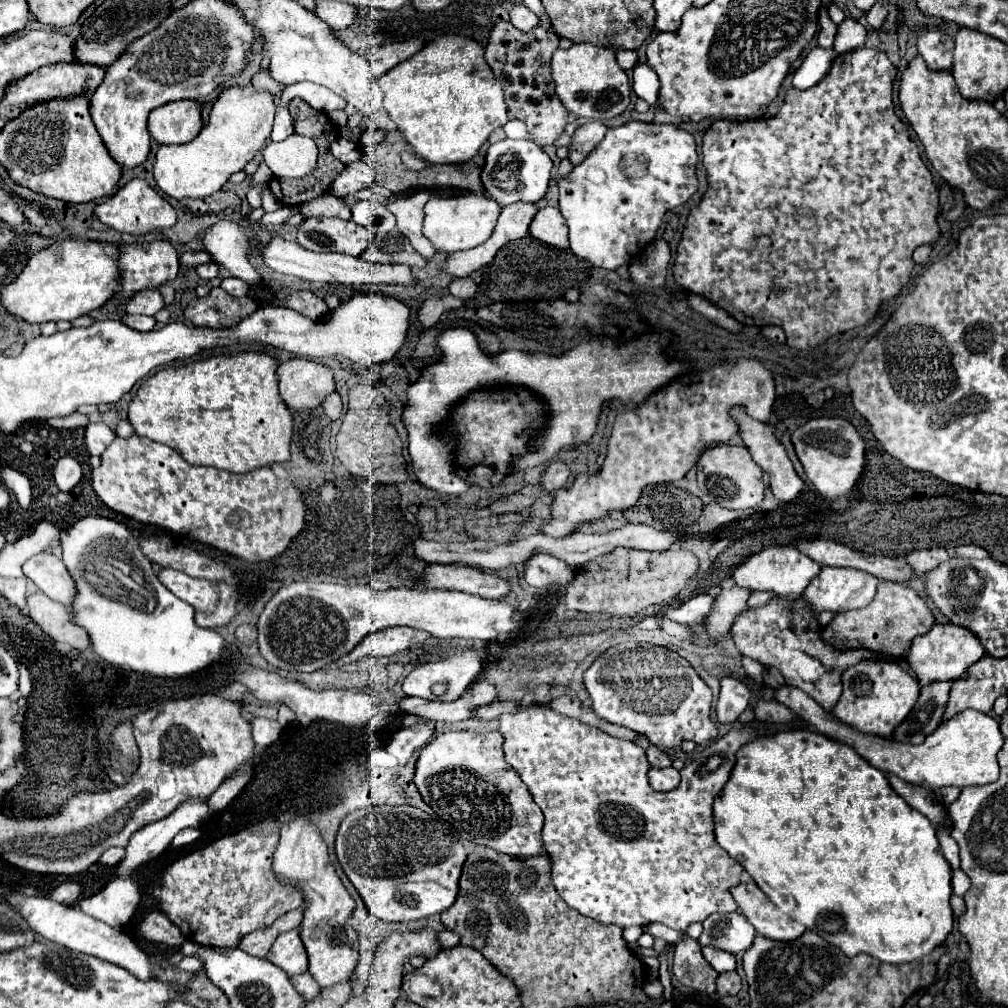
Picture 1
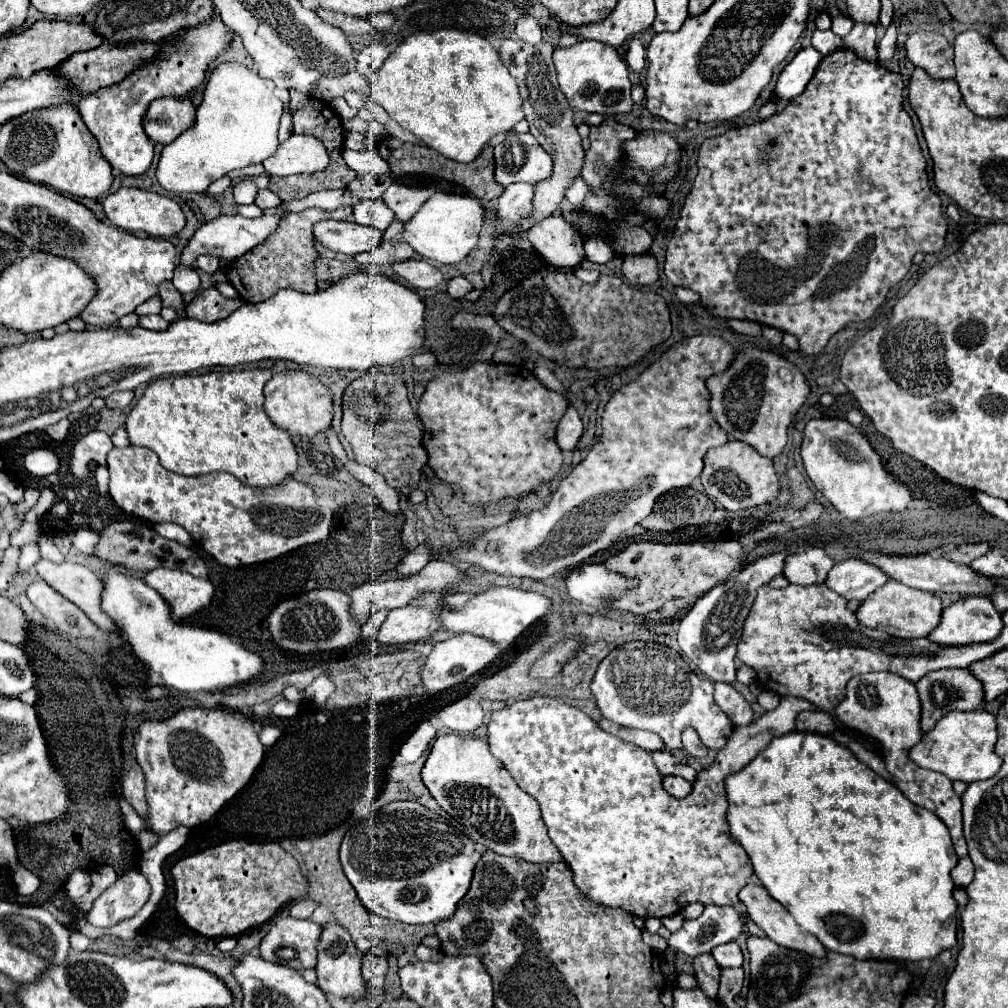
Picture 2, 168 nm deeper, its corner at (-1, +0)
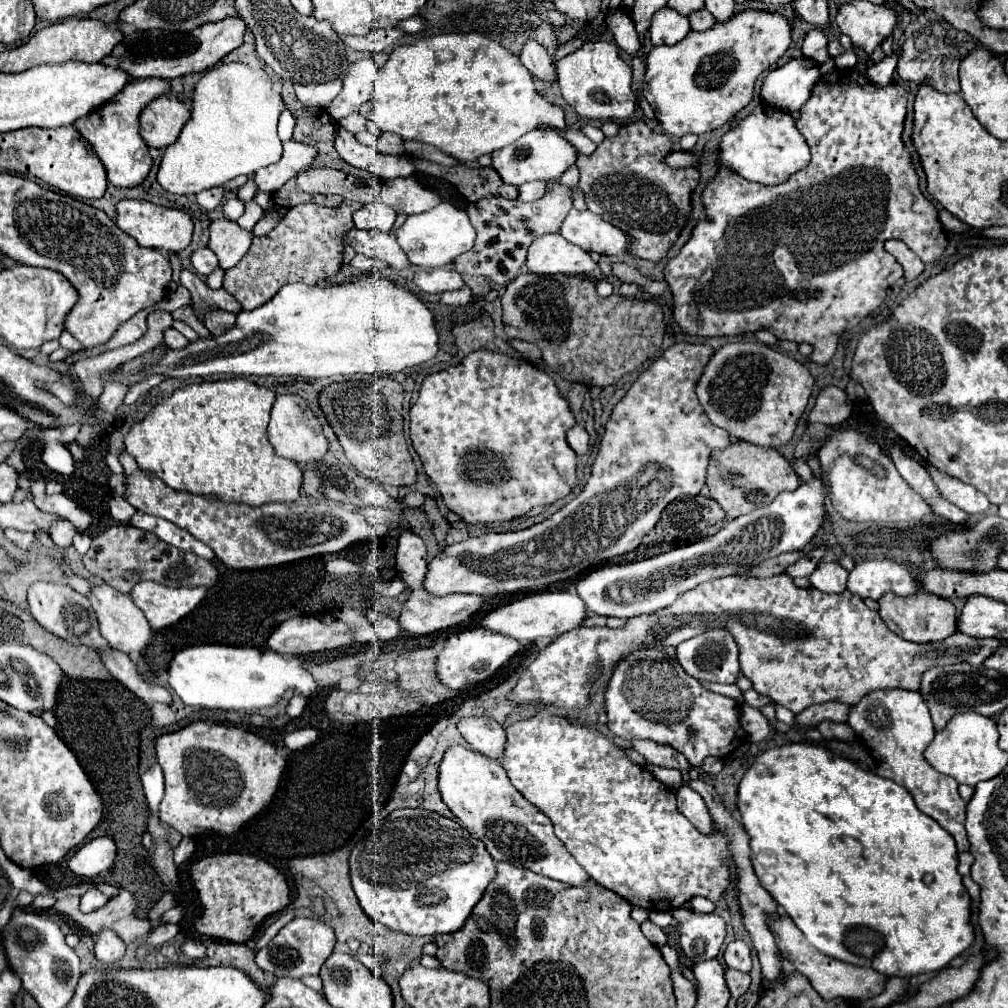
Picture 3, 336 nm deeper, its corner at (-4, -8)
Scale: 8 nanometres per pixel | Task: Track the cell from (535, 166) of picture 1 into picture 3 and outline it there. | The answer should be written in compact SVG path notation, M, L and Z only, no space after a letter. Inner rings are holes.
M536 128L516 142L492 152L492 166L506 184L522 186L530 180L558 180L578 158L578 150L554 128Z

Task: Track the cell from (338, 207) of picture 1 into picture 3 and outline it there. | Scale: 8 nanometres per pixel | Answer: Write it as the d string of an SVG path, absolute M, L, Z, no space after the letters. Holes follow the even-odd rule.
M344 200L338 208L326 208L318 204L298 204L276 224L266 236L254 236L246 256L224 276L224 290L230 292L242 310L254 310L266 304L280 286L288 282L316 284L334 276L342 266L344 234L354 228L352 212L362 204Z

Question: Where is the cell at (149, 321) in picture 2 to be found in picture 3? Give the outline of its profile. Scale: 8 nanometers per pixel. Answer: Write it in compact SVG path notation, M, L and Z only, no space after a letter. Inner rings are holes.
M168 328L168 330L164 332L164 342L166 342L166 346L172 348L172 350L182 350L182 348L186 348L186 346L190 344L190 340L184 338L184 336L182 336L178 330L174 330L174 328Z

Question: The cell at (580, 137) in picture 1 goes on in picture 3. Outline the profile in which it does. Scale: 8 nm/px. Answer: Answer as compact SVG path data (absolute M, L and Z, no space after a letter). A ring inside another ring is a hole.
M638 120L622 126L616 138L606 138L594 154L580 154L576 160L580 170L578 188L584 192L588 210L630 236L630 254L652 262L662 260L678 240L692 212L690 196L700 178L698 168L670 168L664 162L670 152L670 136L656 134L646 122Z

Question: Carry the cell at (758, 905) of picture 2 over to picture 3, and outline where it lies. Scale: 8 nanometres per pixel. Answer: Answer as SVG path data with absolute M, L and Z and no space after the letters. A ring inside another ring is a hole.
M782 916L778 920L770 920L770 930L774 932L774 938L776 938L776 944L780 948L780 954L786 960L792 962L792 966L796 968L796 972L800 972L802 976L806 976L810 980L810 984L814 986L814 990L818 990L818 994L824 1000L846 998L848 1002L854 1002L856 1004L856 1002L874 998L874 996L878 996L878 994L884 992L888 976L884 976L880 972L874 972L872 968L858 968L858 966L840 962L836 958L830 958L830 956L818 952L818 948L814 948L804 938L804 934L796 928L796 924L788 916Z

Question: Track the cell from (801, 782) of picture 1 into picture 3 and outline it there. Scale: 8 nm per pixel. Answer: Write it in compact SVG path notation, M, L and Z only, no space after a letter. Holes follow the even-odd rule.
M789 743L784 746L774 746L756 756L754 764L748 768L748 772L742 776L738 784L738 810L742 816L742 824L748 830L752 842L752 864L754 872L760 878L760 884L772 894L772 898L786 910L786 914L794 920L794 924L804 932L806 940L816 946L826 956L832 956L836 960L854 964L854 966L866 966L874 968L886 976L916 976L926 972L938 972L942 970L952 958L962 954L970 944L974 942L974 928L970 924L970 896L962 884L962 876L958 874L958 850L954 838L940 828L938 822L934 822L930 816L920 812L906 788L896 784L894 780L880 778L872 772L862 770L854 762L846 760L840 754L834 754L821 745L811 743Z

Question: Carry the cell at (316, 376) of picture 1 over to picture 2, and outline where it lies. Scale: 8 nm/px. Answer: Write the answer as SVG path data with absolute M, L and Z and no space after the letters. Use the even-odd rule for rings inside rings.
M283 370L265 384L265 412L291 436L313 436L325 432L333 420L333 394L319 376L303 370Z

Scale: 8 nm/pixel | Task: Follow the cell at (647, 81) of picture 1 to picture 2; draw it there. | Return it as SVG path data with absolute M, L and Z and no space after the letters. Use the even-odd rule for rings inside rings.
M633 40L633 42L629 44L625 62L629 64L629 68L631 68L635 74L643 74L643 72L645 72L645 50L643 50L643 44L641 44L639 40Z

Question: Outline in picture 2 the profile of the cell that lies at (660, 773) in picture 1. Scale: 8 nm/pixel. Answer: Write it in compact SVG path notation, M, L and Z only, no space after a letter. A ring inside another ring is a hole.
M663 776L663 788L671 794L671 796L677 796L677 798L683 798L691 792L691 782L679 778L679 776Z

